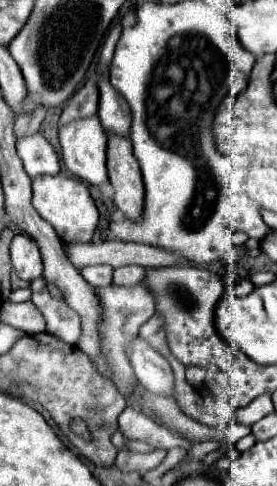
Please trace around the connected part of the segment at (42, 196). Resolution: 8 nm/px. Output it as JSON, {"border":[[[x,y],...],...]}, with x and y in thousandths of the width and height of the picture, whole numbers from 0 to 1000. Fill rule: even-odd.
{"border":[[[148,360],[119,368],[119,426],[134,438],[191,463],[206,484],[227,496],[264,496],[264,500],[307,500],[336,492],[336,479],[357,459],[357,438],[350,426],[321,401],[321,389],[307,377],[242,364],[242,360]]]}

